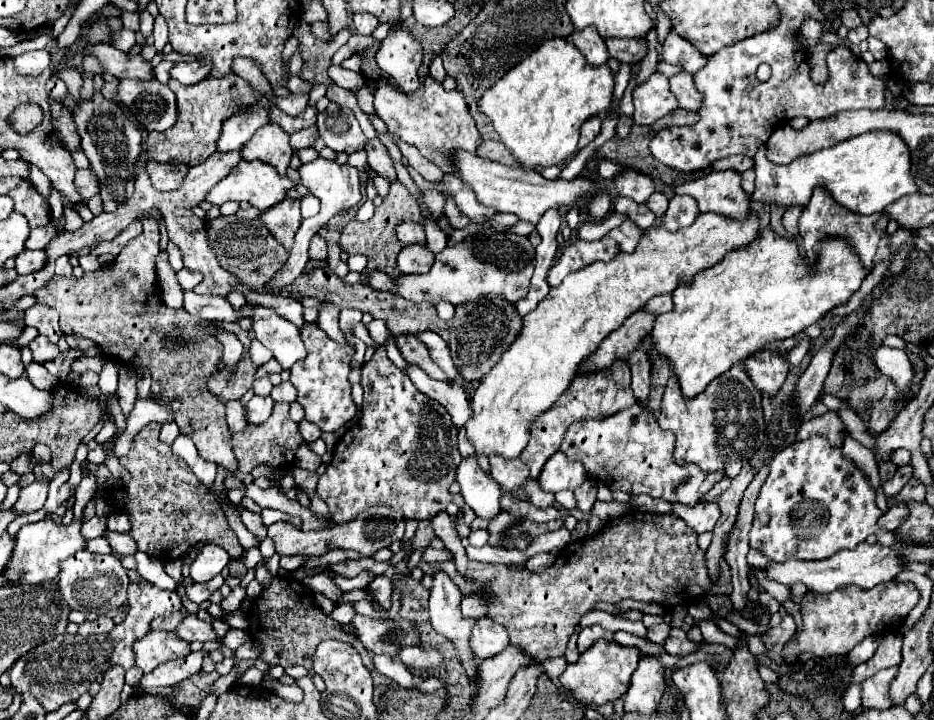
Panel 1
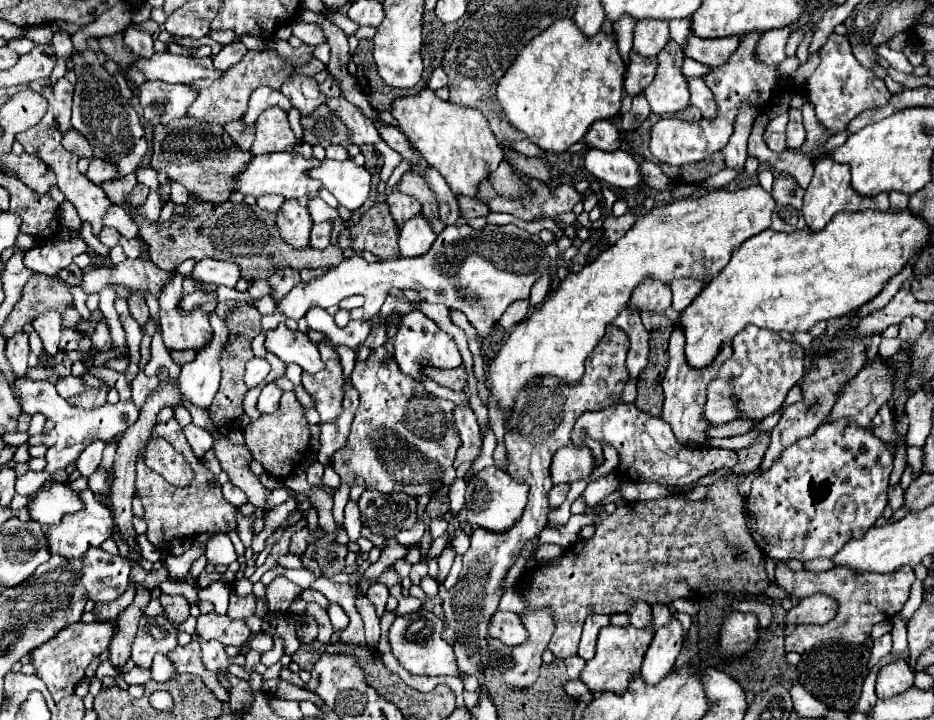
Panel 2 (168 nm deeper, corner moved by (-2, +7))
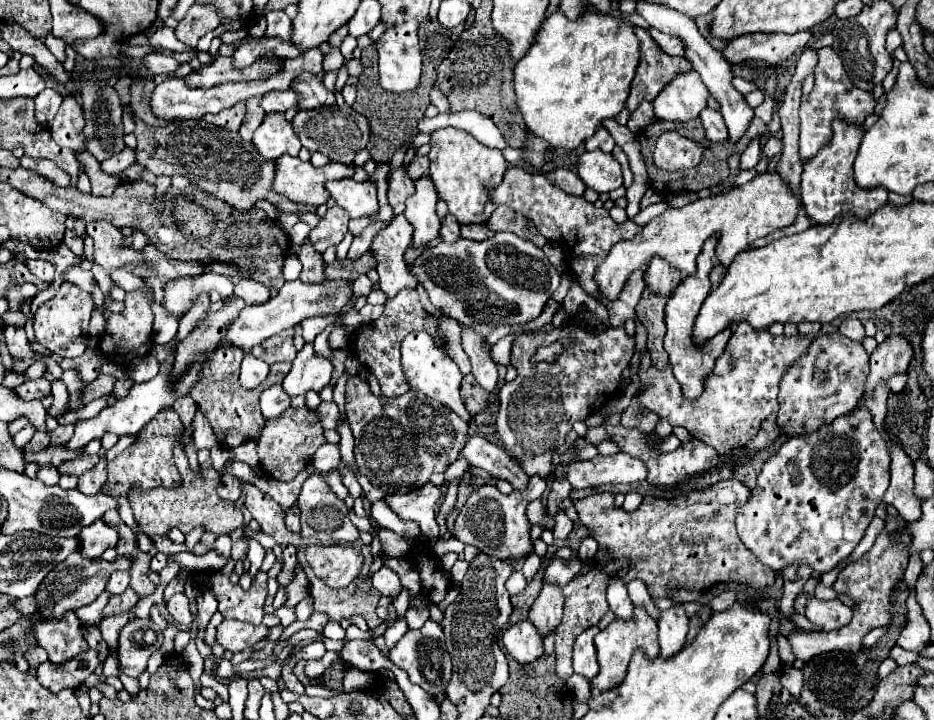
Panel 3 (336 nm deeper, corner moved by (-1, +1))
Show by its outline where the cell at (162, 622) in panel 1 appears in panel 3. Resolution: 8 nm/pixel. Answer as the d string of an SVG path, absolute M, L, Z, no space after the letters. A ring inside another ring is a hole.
M175 593L175 595L167 601L167 611L169 611L169 615L171 615L177 623L181 623L181 625L191 625L191 621L193 621L193 617L191 617L191 613L189 613L189 601L187 601L185 593Z

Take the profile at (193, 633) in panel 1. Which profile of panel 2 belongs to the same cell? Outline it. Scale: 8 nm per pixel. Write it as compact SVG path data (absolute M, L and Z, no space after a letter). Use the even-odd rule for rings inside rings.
M216 613L200 615L196 629L206 641L216 639L222 645L234 645L234 647L240 647L252 633L246 621L234 621L228 615L216 615Z

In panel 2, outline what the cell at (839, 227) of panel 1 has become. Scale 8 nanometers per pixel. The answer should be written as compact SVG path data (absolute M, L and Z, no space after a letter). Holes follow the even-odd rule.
M828 155L814 161L814 177L812 177L812 181L804 193L804 207L802 207L804 219L812 231L824 229L826 223L840 211L866 211L866 209L888 211L890 209L888 193L878 193L876 197L862 197L850 185L850 165L838 163Z

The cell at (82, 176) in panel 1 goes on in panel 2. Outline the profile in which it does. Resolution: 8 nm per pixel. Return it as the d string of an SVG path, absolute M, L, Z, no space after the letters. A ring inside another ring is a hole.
M94 157L94 159L90 161L90 169L88 169L86 175L88 175L88 179L90 179L92 183L102 185L104 181L114 179L114 177L116 177L116 171L118 171L118 167L116 167L114 163L108 163L108 161L102 161L102 159Z

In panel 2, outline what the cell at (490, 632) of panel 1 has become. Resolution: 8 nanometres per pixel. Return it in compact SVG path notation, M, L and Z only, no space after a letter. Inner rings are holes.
M496 611L492 617L492 625L488 627L488 633L490 633L490 637L500 639L502 643L512 645L512 647L522 645L528 639L528 633L520 621L520 615L516 615L516 613Z

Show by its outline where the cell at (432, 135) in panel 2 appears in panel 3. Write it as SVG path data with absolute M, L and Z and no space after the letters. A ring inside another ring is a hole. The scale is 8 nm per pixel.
M445 127L431 133L431 151L429 151L429 177L435 183L435 189L441 199L447 201L449 213L463 223L485 223L491 213L497 209L485 193L485 185L495 187L503 179L507 169L503 153L499 149L489 149L477 143L467 131Z

